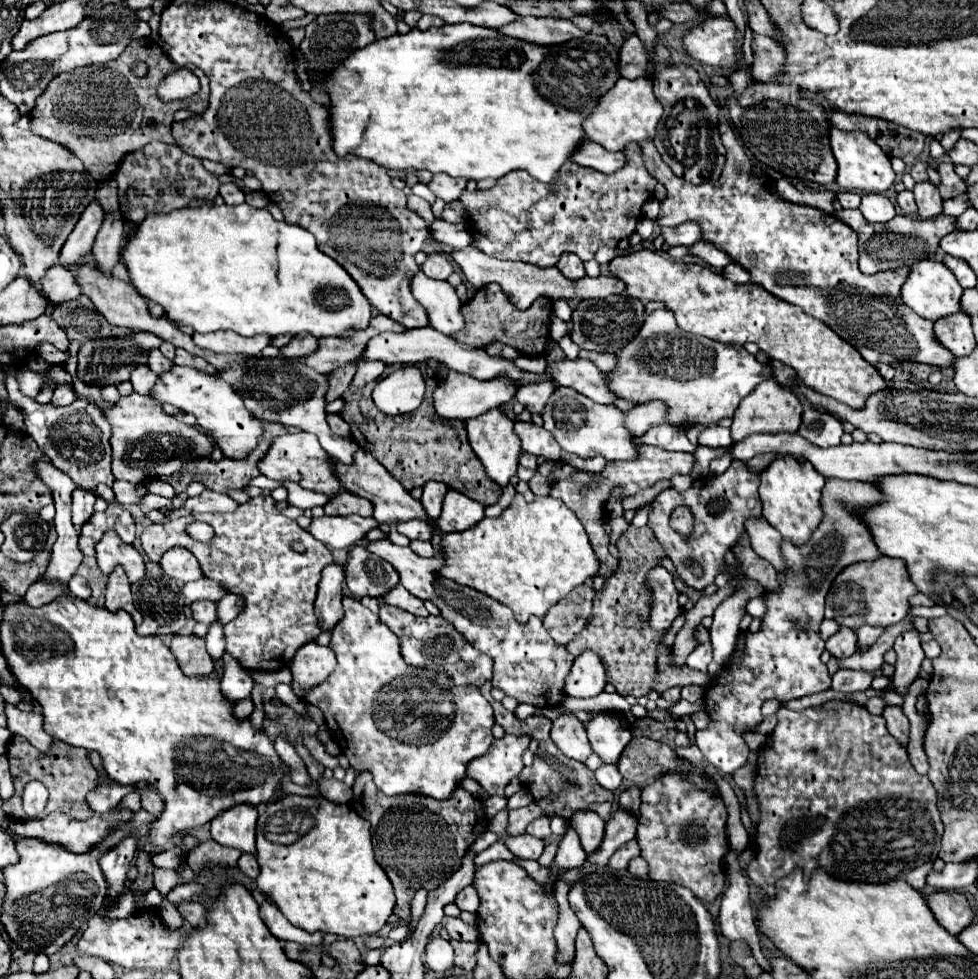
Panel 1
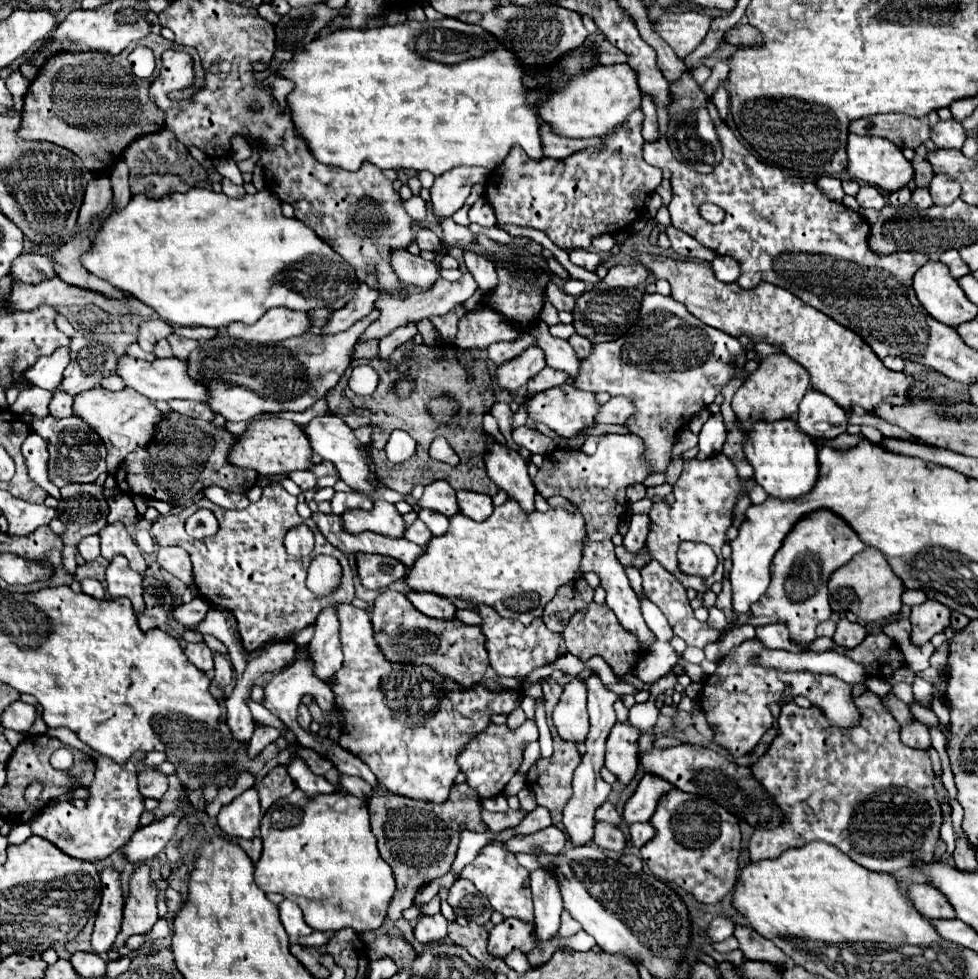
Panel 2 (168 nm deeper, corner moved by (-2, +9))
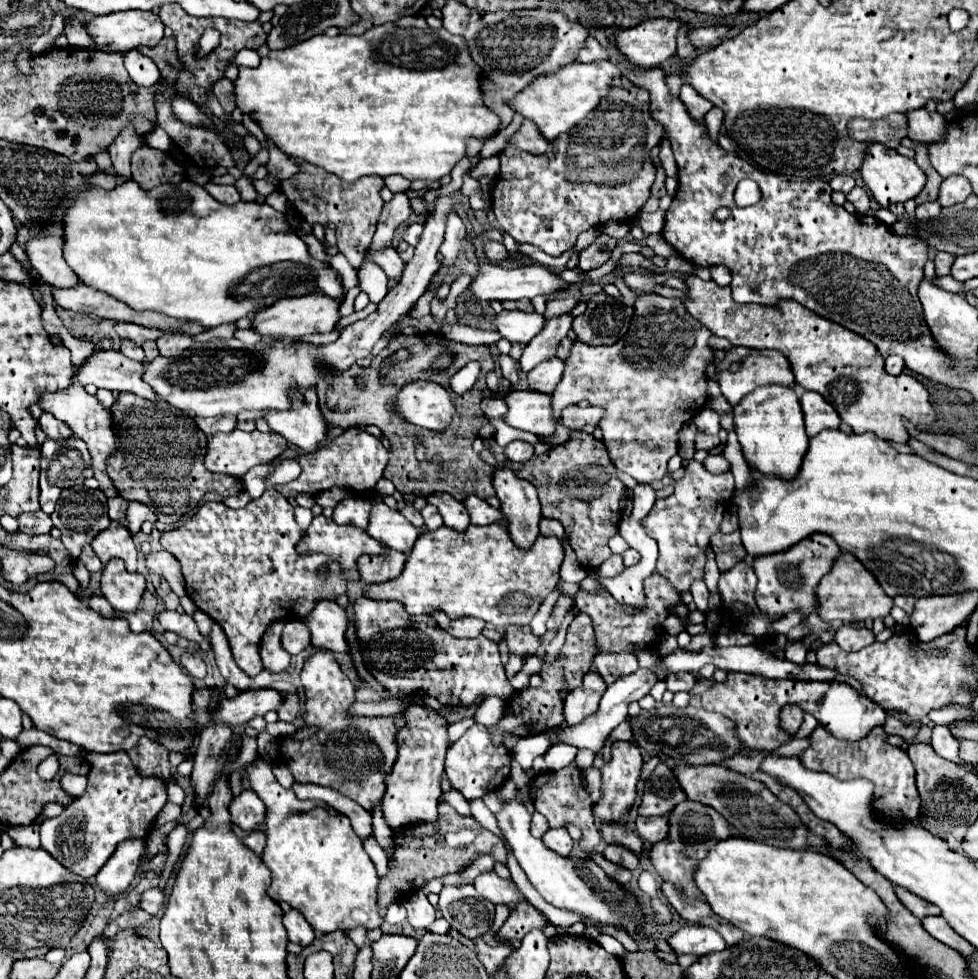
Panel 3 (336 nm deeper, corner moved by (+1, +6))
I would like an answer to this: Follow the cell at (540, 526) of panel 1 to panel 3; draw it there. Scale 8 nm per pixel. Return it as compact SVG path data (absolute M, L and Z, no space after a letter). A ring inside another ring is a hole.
M506 519L494 521L484 527L468 525L468 529L464 531L456 531L452 527L442 525L440 529L426 531L416 539L400 577L384 585L372 585L366 597L400 601L412 615L444 611L452 619L478 617L494 625L496 629L504 629L508 625L528 625L532 617L536 615L538 607L542 605L542 601L546 599L546 595L556 589L560 581L558 571L560 571L562 559L564 559L564 549L558 537L538 535L536 543L530 549L520 549L508 535Z

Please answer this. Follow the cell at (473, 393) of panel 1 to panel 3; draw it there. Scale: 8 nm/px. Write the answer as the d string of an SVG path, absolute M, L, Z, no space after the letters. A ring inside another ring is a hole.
M560 315L554 319L548 319L544 329L540 331L540 337L534 337L520 357L520 369L524 373L530 373L536 365L556 357L556 351L560 347L560 341L566 337L568 329L572 325L570 315Z

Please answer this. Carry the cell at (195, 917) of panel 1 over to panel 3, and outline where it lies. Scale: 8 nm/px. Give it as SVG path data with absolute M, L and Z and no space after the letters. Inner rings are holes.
M148 889L144 891L142 899L140 899L140 907L152 915L156 915L162 907L164 907L164 901L166 901L166 895L162 889Z

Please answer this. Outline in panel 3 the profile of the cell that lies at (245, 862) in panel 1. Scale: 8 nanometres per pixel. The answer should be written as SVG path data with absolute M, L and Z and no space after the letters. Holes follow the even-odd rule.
M252 832L243 839L243 843L260 856L266 847L266 835L264 832Z

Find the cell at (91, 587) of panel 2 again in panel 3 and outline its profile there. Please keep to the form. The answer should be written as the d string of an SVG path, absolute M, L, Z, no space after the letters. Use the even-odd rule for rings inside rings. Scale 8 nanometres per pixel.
M90 595L90 597L88 597L88 603L90 603L90 607L92 607L94 611L98 611L98 613L104 615L104 617L112 617L112 615L114 615L112 605L108 605L108 601L106 601L102 595Z

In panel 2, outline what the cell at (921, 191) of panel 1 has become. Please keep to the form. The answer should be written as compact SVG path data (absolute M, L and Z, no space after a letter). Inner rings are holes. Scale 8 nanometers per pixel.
M935 176L929 186L933 202L939 206L949 206L955 198L959 198L959 190L961 190L959 182L945 176Z

